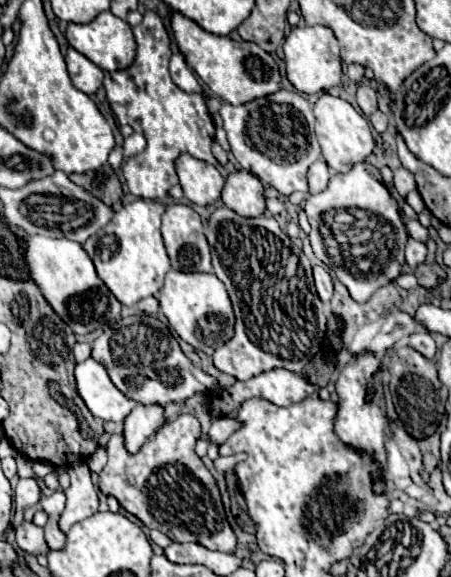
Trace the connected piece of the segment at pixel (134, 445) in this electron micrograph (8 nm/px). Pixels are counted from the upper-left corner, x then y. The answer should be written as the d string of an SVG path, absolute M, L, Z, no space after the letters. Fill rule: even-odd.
M137 405L123 423L123 443L125 449L135 455L141 445L151 437L161 425L165 423L163 419L163 407L161 405Z

